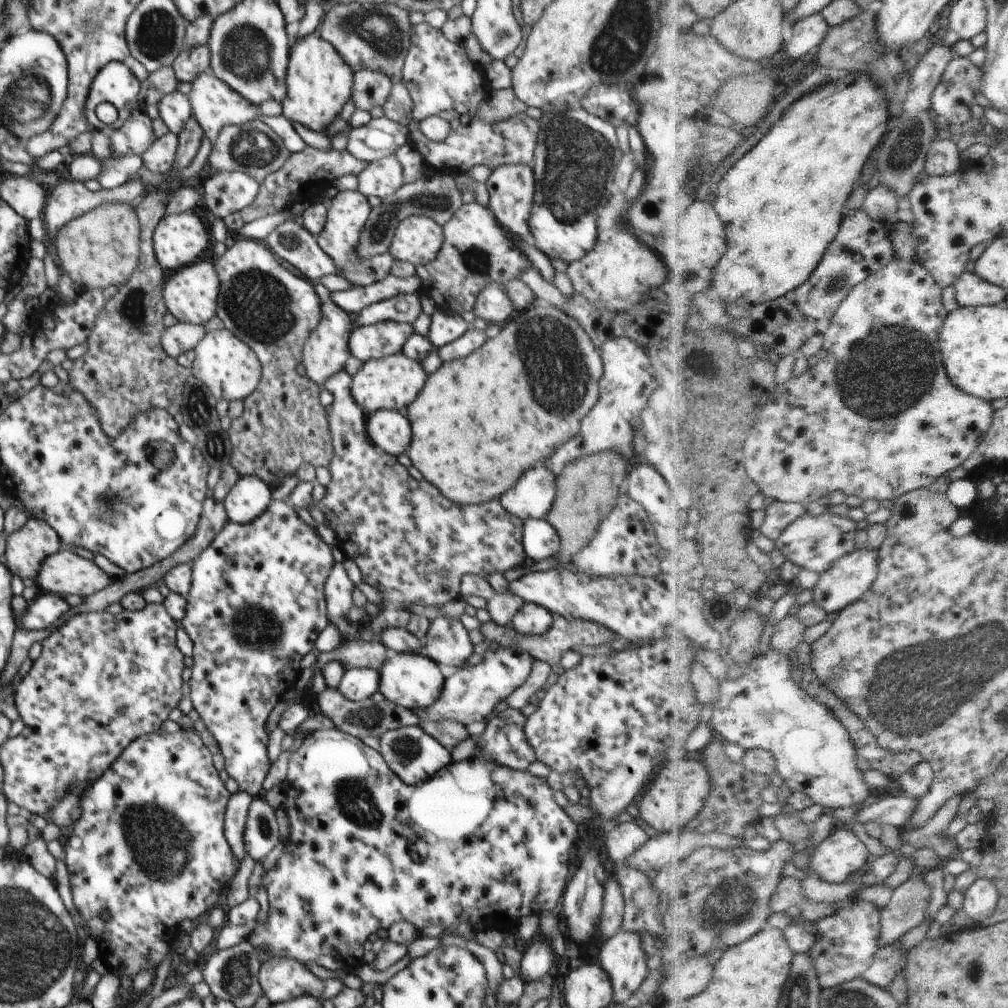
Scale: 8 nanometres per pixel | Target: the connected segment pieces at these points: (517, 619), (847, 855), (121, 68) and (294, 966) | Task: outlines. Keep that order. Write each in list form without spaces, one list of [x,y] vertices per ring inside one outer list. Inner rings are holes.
[[[525,602],[514,614],[510,627],[522,635],[542,635],[550,630],[553,621],[553,615],[544,606]]]
[[[848,826],[836,827],[812,855],[810,865],[828,882],[843,884],[858,870],[865,868],[870,858],[868,844]]]
[[[121,61],[106,64],[94,78],[86,100],[87,122],[93,129],[104,128],[105,130],[118,130],[135,109],[142,107],[140,99],[140,84],[138,78],[130,71],[130,68]],[[101,103],[110,103],[118,111],[116,124],[102,124],[96,118],[96,106]]]
[[[268,956],[266,962],[261,964],[258,981],[263,995],[272,1005],[304,995],[312,996],[323,1003],[326,1000],[333,1000],[345,987],[340,978],[320,980],[298,960],[276,956]]]

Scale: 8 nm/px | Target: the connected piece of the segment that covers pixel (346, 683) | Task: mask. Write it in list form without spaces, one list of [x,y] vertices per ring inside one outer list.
[[[356,667],[345,670],[337,690],[347,700],[358,702],[370,699],[379,691],[379,687],[378,671],[368,667]]]

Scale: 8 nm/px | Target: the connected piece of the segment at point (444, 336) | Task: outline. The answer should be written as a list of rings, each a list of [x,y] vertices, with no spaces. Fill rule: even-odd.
[[[436,310],[431,318],[427,338],[437,350],[460,338],[468,330],[468,324],[458,313],[449,314],[444,310]]]

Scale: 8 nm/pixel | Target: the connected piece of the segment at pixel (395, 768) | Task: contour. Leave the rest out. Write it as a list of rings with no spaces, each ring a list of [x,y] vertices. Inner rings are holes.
[[[402,726],[388,730],[380,737],[380,750],[377,752],[382,754],[390,771],[394,772],[405,785],[424,783],[453,762],[451,752],[418,726]]]

